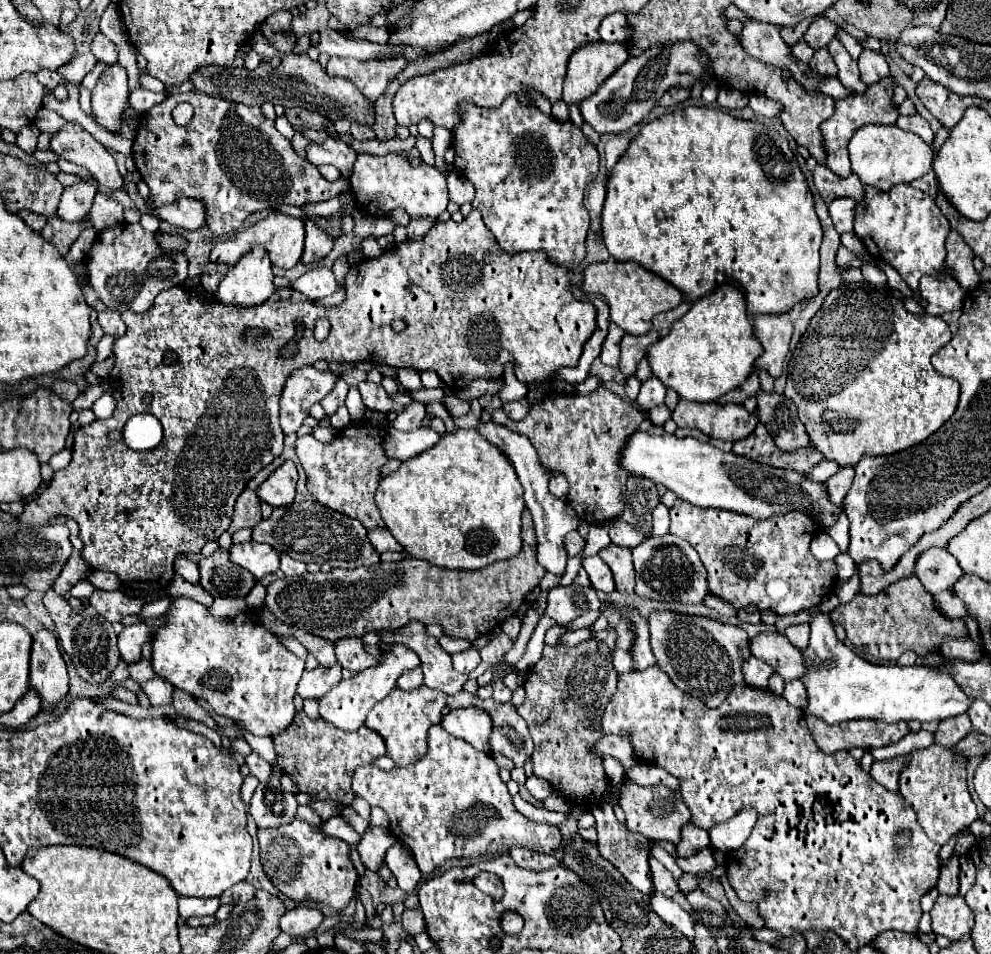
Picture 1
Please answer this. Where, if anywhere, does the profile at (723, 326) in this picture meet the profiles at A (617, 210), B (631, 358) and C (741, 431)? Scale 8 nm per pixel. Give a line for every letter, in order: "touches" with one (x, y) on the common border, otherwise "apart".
A: touches (738, 289)
B: touches (651, 344)
C: touches (697, 401)

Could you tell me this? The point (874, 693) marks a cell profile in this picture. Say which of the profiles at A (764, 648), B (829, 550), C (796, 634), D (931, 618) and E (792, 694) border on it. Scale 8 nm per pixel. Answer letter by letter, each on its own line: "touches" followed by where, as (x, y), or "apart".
A: touches (805, 664)
B: apart
C: touches (809, 637)
D: touches (858, 652)
E: touches (805, 692)

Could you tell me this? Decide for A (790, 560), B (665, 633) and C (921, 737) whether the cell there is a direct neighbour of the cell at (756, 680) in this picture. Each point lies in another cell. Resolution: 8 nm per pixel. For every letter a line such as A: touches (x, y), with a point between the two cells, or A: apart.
A: apart
B: touches (741, 669)
C: apart

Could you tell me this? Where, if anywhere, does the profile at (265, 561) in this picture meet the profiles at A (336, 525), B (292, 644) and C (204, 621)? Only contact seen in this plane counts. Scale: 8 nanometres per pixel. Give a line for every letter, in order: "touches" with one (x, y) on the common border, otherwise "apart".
A: touches (267, 543)
B: apart
C: apart

